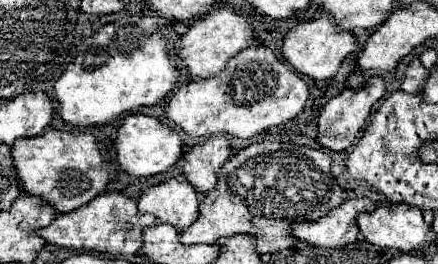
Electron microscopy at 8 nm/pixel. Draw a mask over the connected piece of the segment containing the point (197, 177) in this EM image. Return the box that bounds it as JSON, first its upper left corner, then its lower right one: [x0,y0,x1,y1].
[183,136,237,192]

